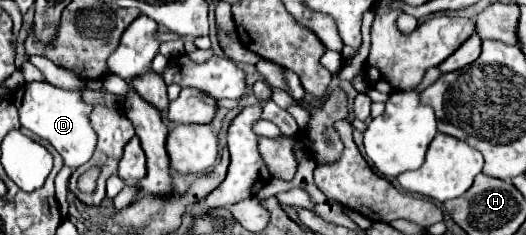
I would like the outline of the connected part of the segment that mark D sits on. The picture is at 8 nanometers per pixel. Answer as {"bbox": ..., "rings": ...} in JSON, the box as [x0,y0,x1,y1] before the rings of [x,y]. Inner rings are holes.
{"bbox":[18,82,98,170],"rings":[[[26,82],[18,88],[18,92],[24,92],[20,98],[18,114],[20,114],[20,124],[40,138],[46,138],[64,158],[64,164],[76,170],[80,164],[86,164],[92,154],[94,146],[98,142],[98,136],[94,134],[94,128],[90,128],[90,112],[92,104],[84,102],[82,92],[86,86],[76,88],[76,90],[66,90],[52,86],[48,82]]]}

